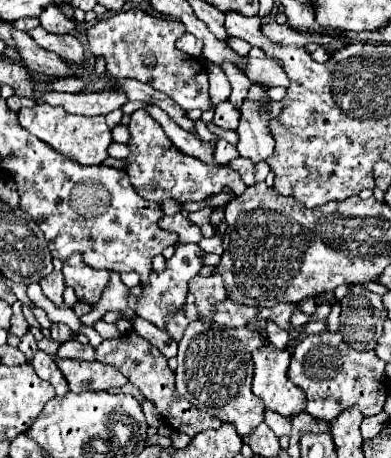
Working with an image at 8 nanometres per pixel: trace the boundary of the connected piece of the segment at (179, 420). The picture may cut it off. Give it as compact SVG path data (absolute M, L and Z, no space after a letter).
M127 331L125 335L121 335L119 339L107 339L103 341L97 349L97 361L111 365L115 369L119 369L129 383L133 383L135 387L139 387L143 391L143 395L153 401L153 405L157 407L157 413L177 431L187 433L189 437L205 431L205 429L219 429L221 421L217 417L211 417L207 413L201 413L197 407L193 407L189 401L185 401L177 389L175 389L175 375L173 371L167 367L167 361L163 355L147 355L147 341L143 337L139 337L135 331Z

